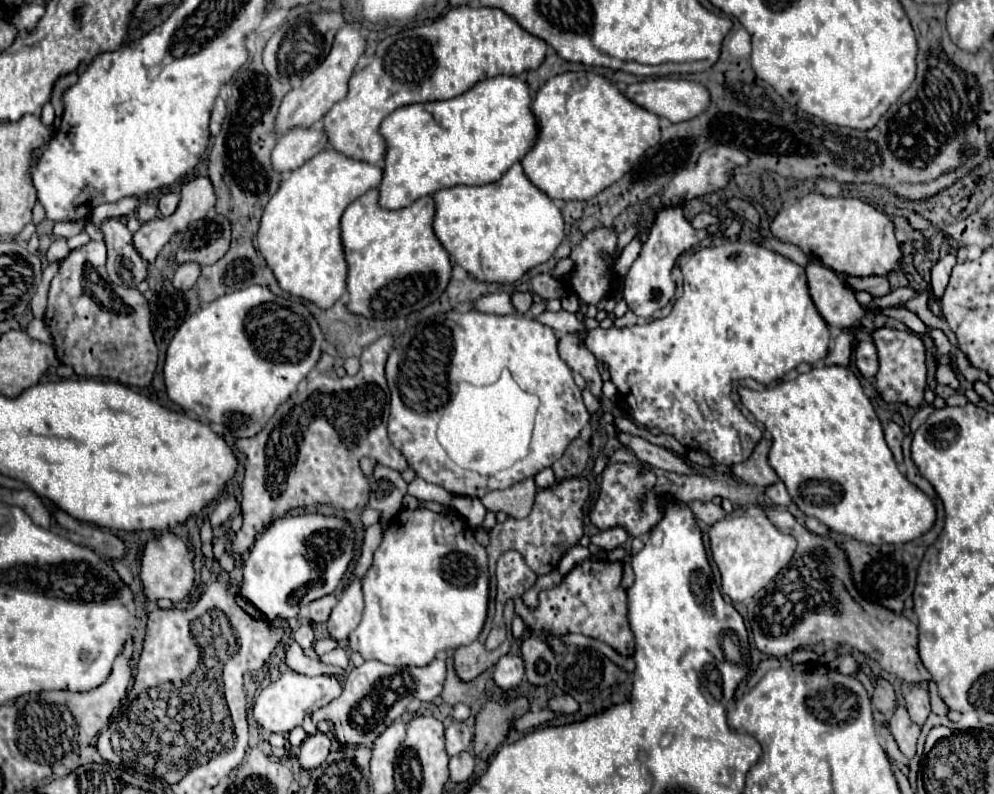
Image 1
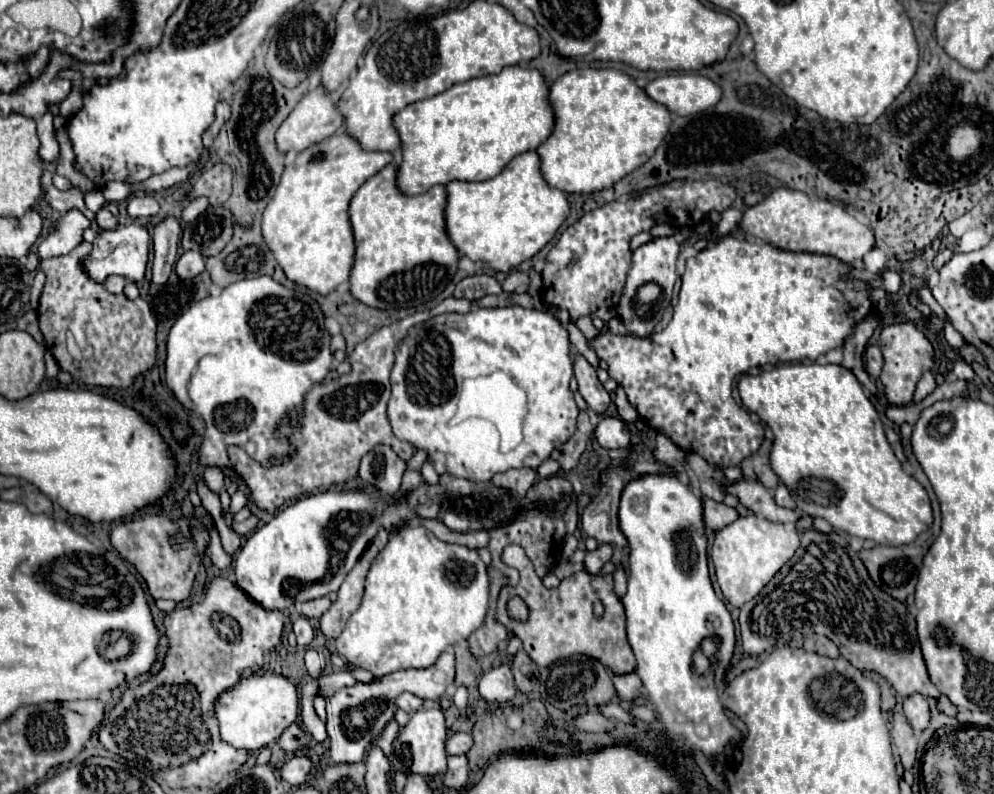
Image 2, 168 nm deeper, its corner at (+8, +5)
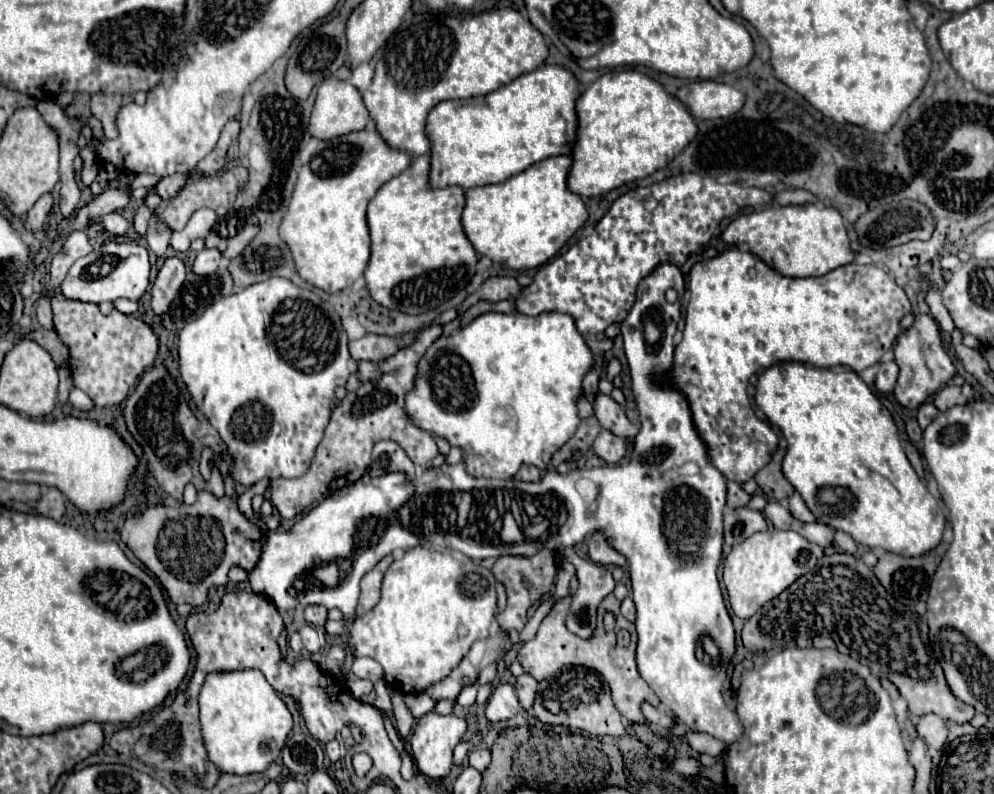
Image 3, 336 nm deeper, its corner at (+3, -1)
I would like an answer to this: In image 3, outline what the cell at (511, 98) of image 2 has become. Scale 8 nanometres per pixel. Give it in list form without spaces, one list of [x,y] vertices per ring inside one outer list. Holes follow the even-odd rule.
[[[541,66],[533,72],[521,74],[513,82],[505,84],[503,88],[487,94],[483,104],[473,104],[465,100],[445,100],[437,104],[427,116],[427,134],[431,138],[431,186],[445,188],[445,186],[461,186],[465,190],[485,184],[505,182],[507,178],[523,172],[525,168],[549,158],[569,154],[573,142],[577,138],[577,112],[575,102],[579,98],[579,82],[575,74],[565,66]]]

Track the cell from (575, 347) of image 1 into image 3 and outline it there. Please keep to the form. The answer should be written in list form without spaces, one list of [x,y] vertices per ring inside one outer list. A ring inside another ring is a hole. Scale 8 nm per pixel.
[[[597,394],[597,400],[593,404],[595,408],[595,416],[601,422],[601,426],[609,432],[613,432],[615,436],[621,438],[631,438],[639,432],[639,425],[631,423],[625,416],[625,410],[609,396]]]

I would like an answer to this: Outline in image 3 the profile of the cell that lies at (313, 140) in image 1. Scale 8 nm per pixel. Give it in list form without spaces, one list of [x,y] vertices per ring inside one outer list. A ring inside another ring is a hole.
[[[329,78],[321,84],[321,88],[317,92],[317,100],[315,100],[315,106],[313,106],[313,112],[311,112],[309,132],[315,138],[331,140],[331,138],[337,138],[337,136],[343,136],[343,134],[349,134],[349,132],[363,130],[369,124],[369,120],[371,120],[371,116],[369,116],[369,110],[365,108],[365,104],[363,104],[361,92],[351,82]]]

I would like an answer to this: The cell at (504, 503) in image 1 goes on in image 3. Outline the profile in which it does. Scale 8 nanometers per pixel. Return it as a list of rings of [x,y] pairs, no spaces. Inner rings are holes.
[[[523,464],[519,468],[519,472],[515,474],[517,480],[525,480],[525,482],[537,482],[541,478],[541,470],[535,468],[535,466],[529,466],[529,464]]]

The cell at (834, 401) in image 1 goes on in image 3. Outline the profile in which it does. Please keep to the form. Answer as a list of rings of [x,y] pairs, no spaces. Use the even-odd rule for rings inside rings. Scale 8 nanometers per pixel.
[[[781,362],[761,374],[755,404],[769,422],[777,424],[783,432],[789,446],[783,458],[783,474],[803,496],[807,508],[819,522],[851,534],[855,542],[867,548],[883,548],[901,556],[923,556],[941,542],[947,522],[945,512],[909,464],[889,410],[877,400],[857,372],[833,372],[801,362]],[[827,492],[833,492],[833,500],[839,500],[831,504],[825,498]]]

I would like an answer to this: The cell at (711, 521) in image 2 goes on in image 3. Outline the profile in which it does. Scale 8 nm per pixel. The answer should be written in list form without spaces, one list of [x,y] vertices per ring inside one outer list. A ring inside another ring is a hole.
[[[737,508],[731,514],[725,514],[725,542],[729,546],[741,544],[755,532],[767,530],[769,524],[763,516],[763,512],[751,510],[751,508]]]

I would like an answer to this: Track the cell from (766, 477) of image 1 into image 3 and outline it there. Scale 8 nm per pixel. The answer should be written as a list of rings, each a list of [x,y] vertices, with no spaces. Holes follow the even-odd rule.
[[[781,446],[781,448],[773,454],[771,462],[769,462],[765,468],[761,468],[761,470],[757,472],[757,476],[755,476],[755,482],[757,482],[759,488],[765,492],[765,496],[767,496],[769,500],[775,500],[775,502],[783,502],[783,500],[787,500],[787,498],[795,492],[795,488],[793,488],[793,486],[789,484],[789,480],[783,476],[783,470],[781,470],[783,456],[785,456],[785,448]]]

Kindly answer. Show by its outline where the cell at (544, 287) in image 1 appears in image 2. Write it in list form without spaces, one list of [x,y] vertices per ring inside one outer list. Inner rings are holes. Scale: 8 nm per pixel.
[[[512,272],[502,282],[502,288],[510,294],[524,294],[528,292],[528,286],[530,286],[530,278],[526,272]]]

